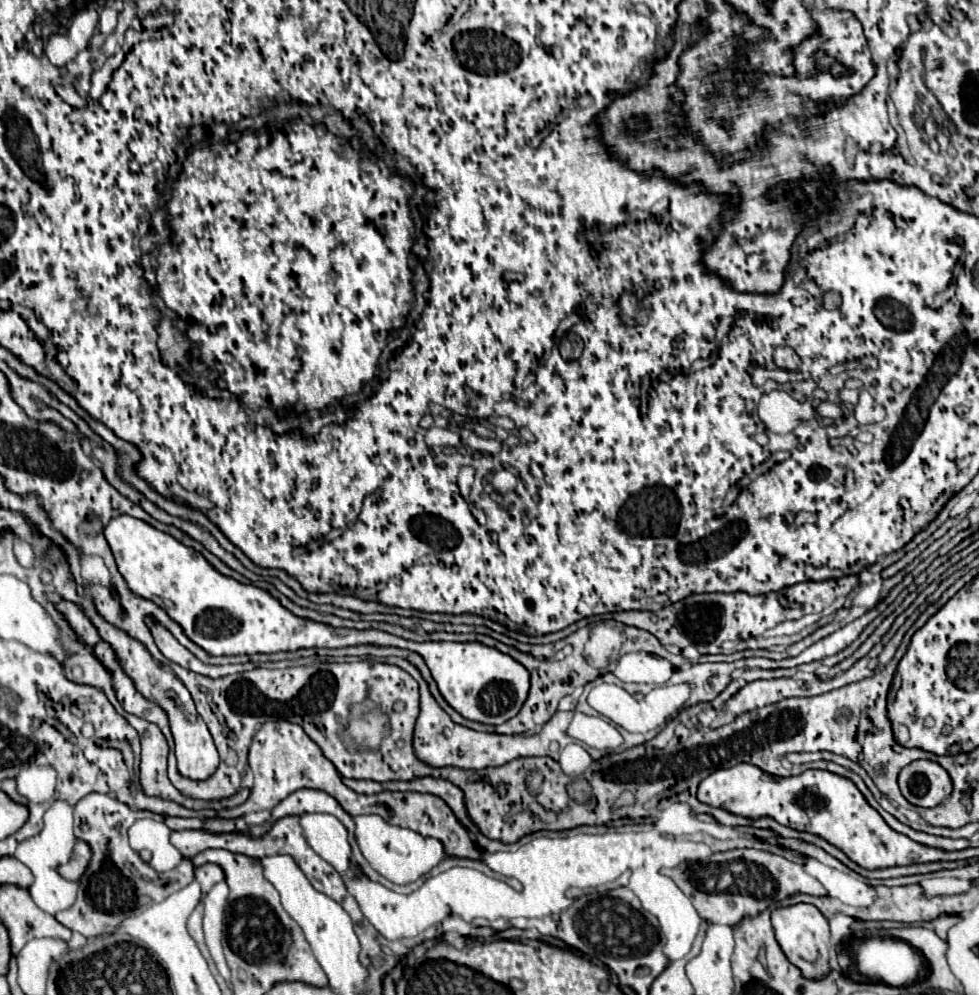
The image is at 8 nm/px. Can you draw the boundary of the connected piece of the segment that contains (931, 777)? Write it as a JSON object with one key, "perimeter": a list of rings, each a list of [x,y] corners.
{"perimeter":[[[919,759],[899,773],[899,787],[911,805],[935,807],[951,795],[953,783],[939,763]]]}

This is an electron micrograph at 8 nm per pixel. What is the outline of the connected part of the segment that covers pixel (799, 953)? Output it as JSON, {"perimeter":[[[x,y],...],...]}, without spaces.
{"perimeter":[[[797,903],[797,905],[789,905],[789,907],[779,907],[779,909],[771,911],[771,923],[773,923],[773,931],[777,931],[777,941],[779,941],[781,949],[787,953],[787,959],[801,969],[803,977],[815,979],[815,977],[823,977],[825,973],[831,971],[831,967],[829,967],[831,933],[829,933],[827,919],[815,905]]]}

